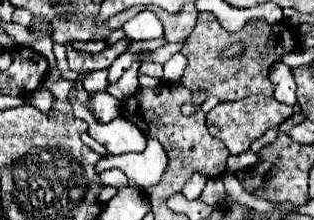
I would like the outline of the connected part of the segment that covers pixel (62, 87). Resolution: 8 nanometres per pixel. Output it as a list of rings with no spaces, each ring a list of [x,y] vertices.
[[[60,79],[58,82],[50,81],[50,92],[59,100],[67,98],[73,84],[67,80]]]

